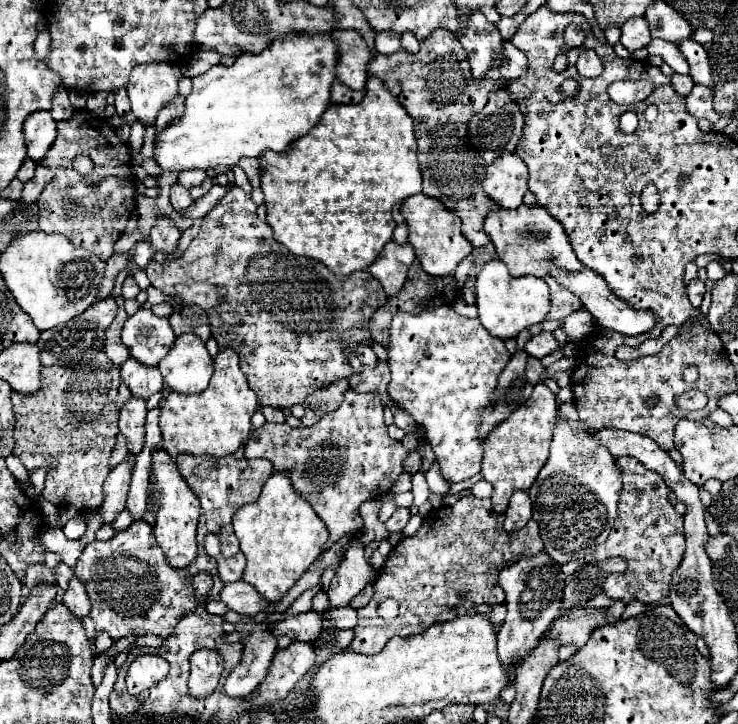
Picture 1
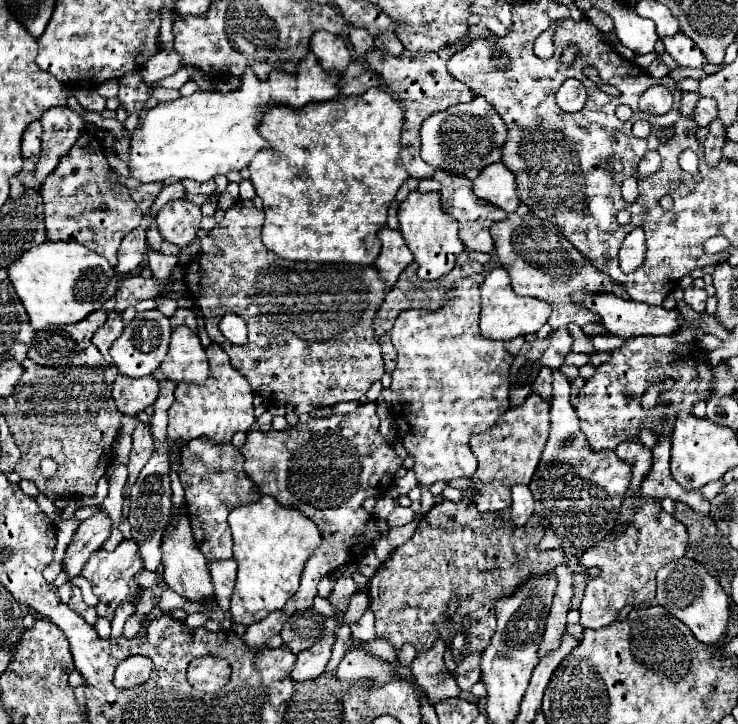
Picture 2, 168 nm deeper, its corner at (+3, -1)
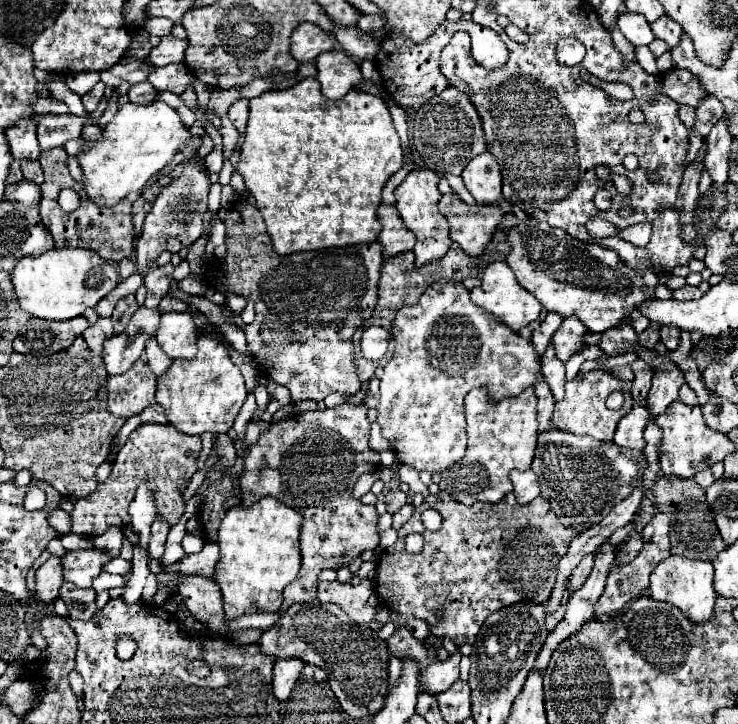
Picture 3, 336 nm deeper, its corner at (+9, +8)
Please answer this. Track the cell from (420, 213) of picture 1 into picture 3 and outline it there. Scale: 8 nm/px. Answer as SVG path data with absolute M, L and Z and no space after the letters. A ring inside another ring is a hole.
M414 169L408 173L408 177L402 181L402 185L396 187L394 195L396 195L396 209L402 217L402 221L406 223L406 227L416 235L416 245L414 245L414 253L416 253L416 265L422 267L434 259L444 257L444 253L450 249L452 241L448 239L448 223L446 217L438 211L438 199L440 199L440 191L438 191L438 181L440 177L430 171L430 169Z

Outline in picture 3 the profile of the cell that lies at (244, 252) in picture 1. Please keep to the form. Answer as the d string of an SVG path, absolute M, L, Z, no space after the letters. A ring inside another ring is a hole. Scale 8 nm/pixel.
M236 201L224 219L226 225L226 257L212 273L216 277L216 287L244 297L246 301L258 303L255 319L244 325L248 353L256 361L256 367L292 393L292 403L304 399L322 401L330 393L354 395L362 389L362 381L356 373L356 353L352 337L354 333L372 317L378 299L378 281L382 269L382 245L352 245L342 249L322 249L292 253L280 257L270 243L260 211L248 201Z

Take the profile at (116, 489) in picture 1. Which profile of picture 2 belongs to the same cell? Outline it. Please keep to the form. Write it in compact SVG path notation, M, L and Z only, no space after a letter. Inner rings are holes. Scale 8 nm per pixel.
M102 508L98 510L96 516L84 520L80 524L80 528L72 536L72 542L68 544L64 560L62 560L64 572L68 574L70 580L82 572L82 566L88 560L88 556L94 550L98 550L102 546L102 542L108 538L110 526L112 526L112 520L108 518L108 514Z

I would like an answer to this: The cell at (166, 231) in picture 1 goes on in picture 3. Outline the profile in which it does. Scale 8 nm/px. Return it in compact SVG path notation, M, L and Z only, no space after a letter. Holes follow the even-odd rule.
M168 263L164 267L150 267L150 271L144 275L144 285L148 289L144 305L148 309L156 309L158 303L160 303L160 299L168 293L170 283L174 279L172 273L174 273L174 265Z

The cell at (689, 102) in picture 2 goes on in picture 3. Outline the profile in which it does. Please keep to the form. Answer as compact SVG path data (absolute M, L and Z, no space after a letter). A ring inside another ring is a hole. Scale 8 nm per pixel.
M680 105L678 117L680 117L680 121L682 121L688 129L692 129L692 125L694 125L694 115L696 115L696 109L694 109L694 107L690 107L690 105Z

